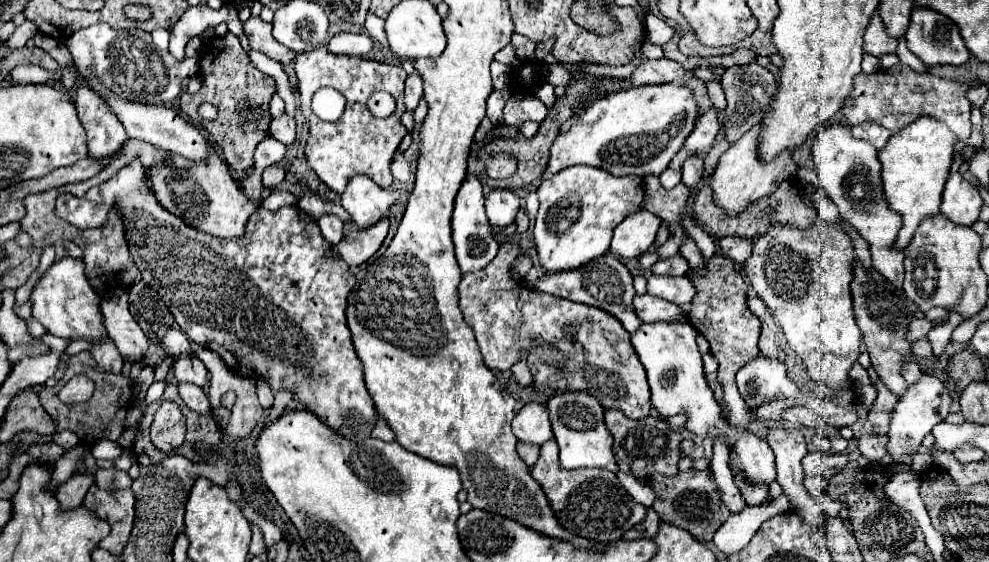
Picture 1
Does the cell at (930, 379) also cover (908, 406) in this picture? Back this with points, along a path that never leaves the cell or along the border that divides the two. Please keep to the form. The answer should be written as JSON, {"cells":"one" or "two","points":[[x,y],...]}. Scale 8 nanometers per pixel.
{"cells":"one","points":[[923,395]]}

